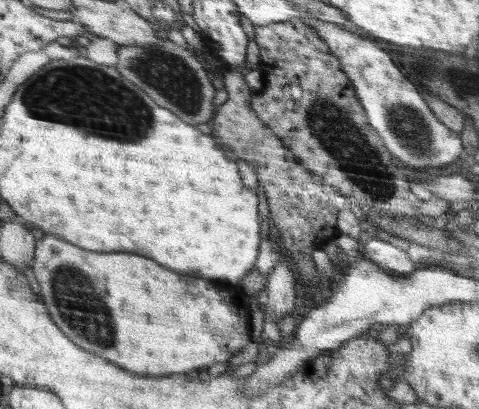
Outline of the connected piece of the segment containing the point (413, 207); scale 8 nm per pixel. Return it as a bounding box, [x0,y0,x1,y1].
[251,17,453,220]

